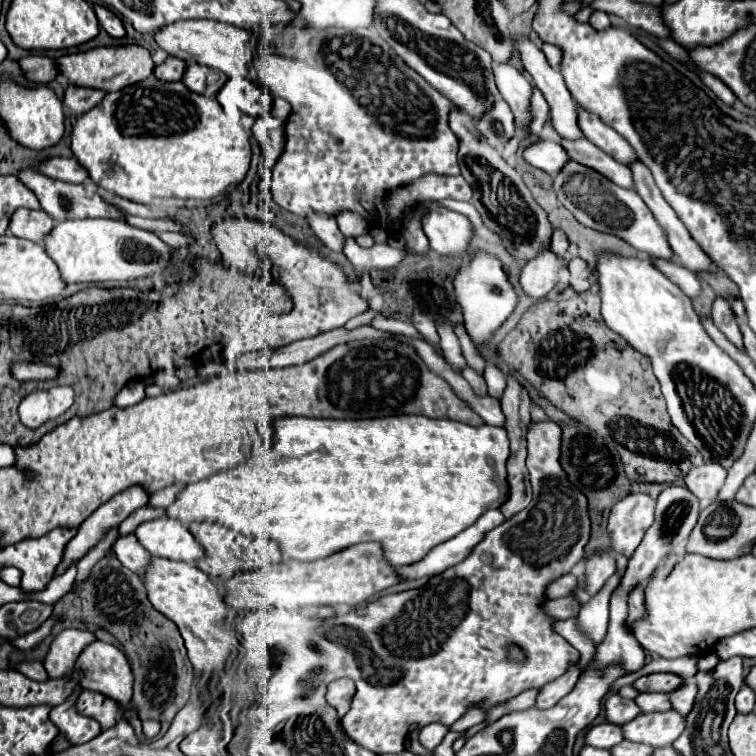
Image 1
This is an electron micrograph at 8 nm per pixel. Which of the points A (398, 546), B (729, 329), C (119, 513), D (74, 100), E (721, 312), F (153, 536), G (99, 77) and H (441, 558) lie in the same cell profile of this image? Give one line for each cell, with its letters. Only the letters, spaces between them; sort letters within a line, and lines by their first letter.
A
B E
C
D
F
G
H

